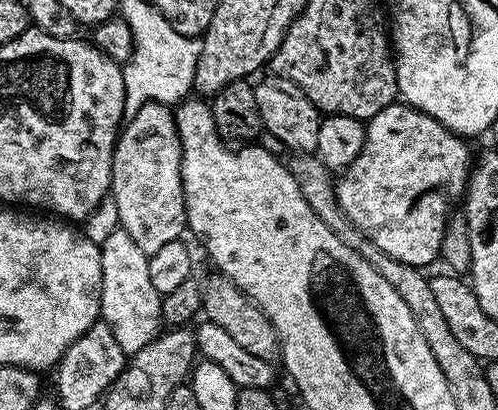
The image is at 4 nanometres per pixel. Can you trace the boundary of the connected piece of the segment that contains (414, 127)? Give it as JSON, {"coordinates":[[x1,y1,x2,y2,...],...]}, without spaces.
{"coordinates":[[394,104,383,108,368,119,365,139,359,156,336,179,335,189,341,211,363,236,367,236,387,256,408,266,429,268,438,261,443,244,443,232,451,213,449,202,462,197,469,183,471,154,464,137,439,124,422,110,408,104]]}

